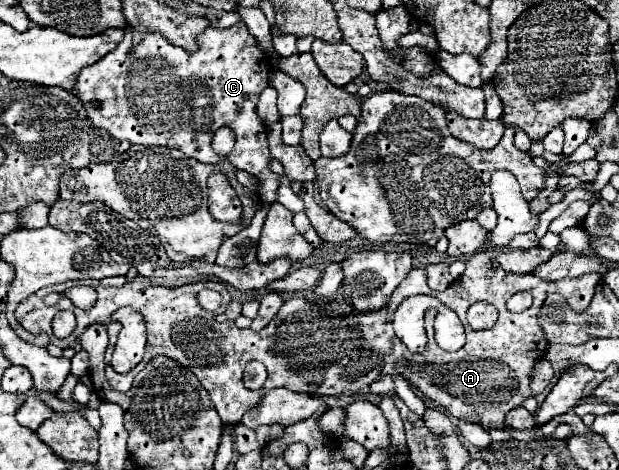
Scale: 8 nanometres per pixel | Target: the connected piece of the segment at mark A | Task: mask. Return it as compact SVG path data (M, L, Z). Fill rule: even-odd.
M486 251L474 255L466 263L466 271L462 277L452 281L452 285L442 291L434 293L428 283L426 283L426 273L424 269L412 269L398 285L398 289L392 293L388 305L384 305L378 313L358 313L356 309L350 309L346 303L338 301L326 301L326 303L310 303L306 299L292 299L282 305L278 311L278 317L274 317L260 333L252 329L238 329L234 321L222 321L218 323L216 317L225 312L228 304L222 304L216 311L206 311L198 303L198 293L200 289L214 289L218 293L228 293L224 283L218 281L200 281L200 283L190 283L182 285L176 289L168 287L158 287L150 283L126 283L124 287L102 287L94 279L84 279L84 281L66 281L60 285L52 285L46 289L40 289L38 293L30 295L26 301L22 301L16 309L16 319L18 323L30 331L30 333L40 333L46 331L50 335L50 343L58 347L70 347L70 343L76 341L76 333L82 333L90 323L104 323L108 327L110 335L110 345L106 351L106 379L112 389L116 391L128 391L132 385L132 379L138 371L144 369L144 365L156 357L156 355L166 355L176 359L180 365L188 367L204 385L204 389L210 393L212 403L220 415L220 419L226 425L236 425L240 423L242 415L250 411L254 405L258 405L258 395L268 393L270 389L276 387L286 387L292 391L302 391L302 393L320 393L320 395L336 395L336 393L358 393L362 387L368 387L372 381L376 381L380 375L404 375L412 387L420 389L420 393L432 401L436 401L440 407L446 407L446 411L454 417L466 417L472 423L480 423L484 429L488 427L510 427L516 429L530 429L534 427L534 415L526 411L522 401L530 397L530 375L534 361L538 361L546 353L546 341L542 337L542 329L536 321L538 309L542 307L546 295L550 293L560 293L566 297L570 307L574 311L586 309L590 303L596 285L600 283L598 273L586 273L584 277L574 277L574 279L560 279L560 281L544 281L536 275L514 275L506 273L502 269L492 271L490 269L490 255ZM76 285L92 285L98 291L98 301L92 309L80 311L70 299L62 297L56 305L48 307L44 303L44 297L52 291L66 291ZM518 291L530 291L534 297L534 305L518 315L512 315L506 311L506 301L518 293ZM410 295L434 295L442 299L452 311L458 313L460 321L466 327L466 345L456 351L456 353L446 353L442 351L436 341L434 341L434 315L436 309L426 311L426 331L428 331L428 353L424 357L414 355L408 351L408 347L396 337L392 329L392 317L398 305L410 297ZM476 301L488 301L492 303L500 317L494 327L486 331L472 331L470 325L466 323L466 311L472 303ZM130 305L132 309L140 311L144 321L146 321L146 333L148 333L148 343L146 343L146 353L144 359L138 363L138 367L126 375L120 375L112 369L110 357L112 349L116 343L116 337L120 333L120 323L110 321L110 315L124 307ZM58 309L72 309L76 315L76 329L66 337L58 339L52 329L52 317L58 313ZM250 361L260 361L268 369L268 381L264 385L264 391L248 391L242 383L244 367Z

